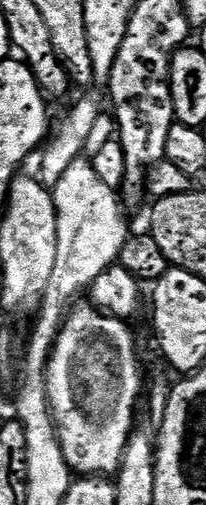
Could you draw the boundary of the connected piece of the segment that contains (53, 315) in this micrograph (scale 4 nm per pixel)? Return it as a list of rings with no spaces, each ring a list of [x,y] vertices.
[[[79,158],[74,160],[72,166],[68,166],[68,170],[64,170],[63,177],[60,178],[60,182],[56,184],[52,191],[54,193],[54,205],[56,206],[56,266],[52,266],[52,278],[48,278],[48,286],[46,287],[46,292],[42,295],[42,302],[38,310],[40,312],[38,314],[38,322],[34,326],[34,345],[30,348],[30,358],[26,362],[26,373],[22,376],[22,380],[26,384],[22,384],[18,388],[19,410],[22,412],[44,412],[44,414],[50,412],[50,399],[48,398],[48,390],[46,389],[46,367],[50,361],[50,355],[54,349],[56,338],[62,329],[62,324],[66,321],[67,316],[70,315],[72,309],[75,307],[76,301],[74,301],[74,299],[76,299],[81,292],[85,293],[90,285],[96,282],[96,278],[100,278],[100,274],[104,274],[104,270],[108,270],[113,264],[118,263],[118,255],[122,253],[126,245],[126,239],[132,234],[132,228],[130,228],[129,222],[126,221],[125,210],[127,211],[127,209],[124,207],[119,193],[112,186],[106,185],[106,183],[101,180],[99,175],[96,174],[93,163],[91,163],[89,159]]]

